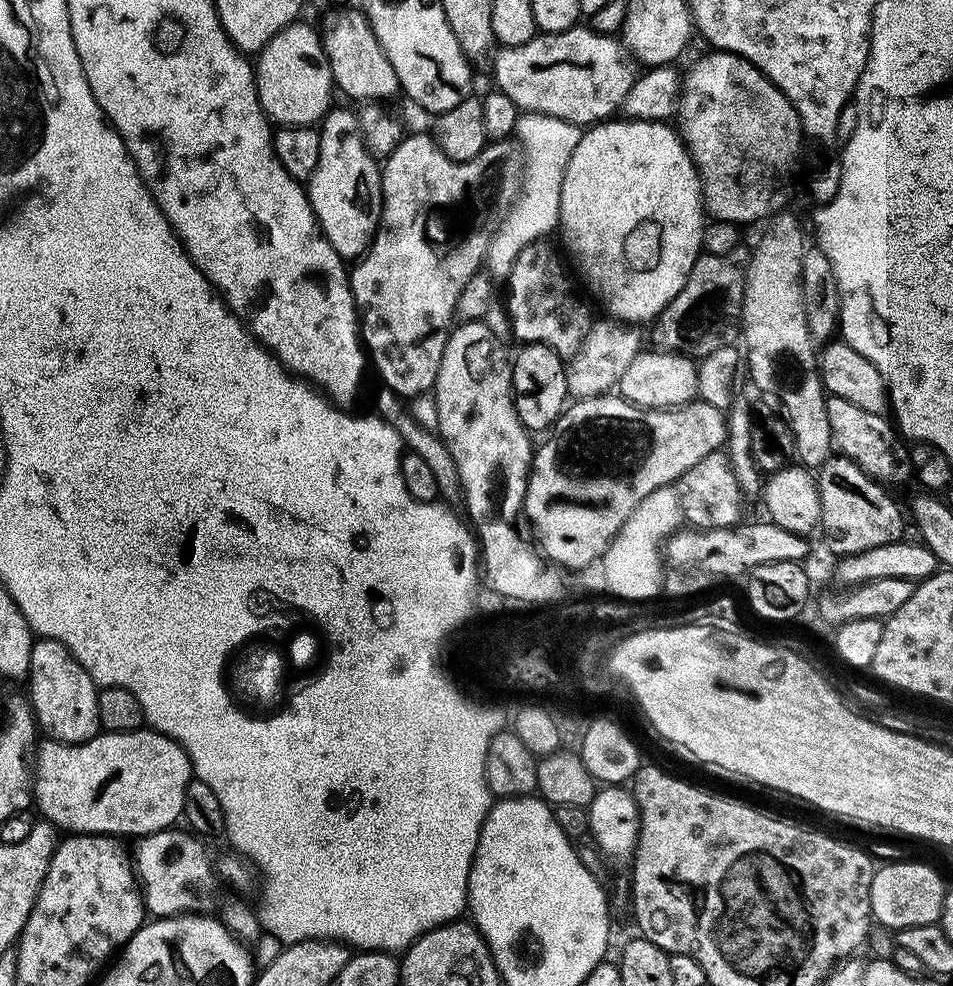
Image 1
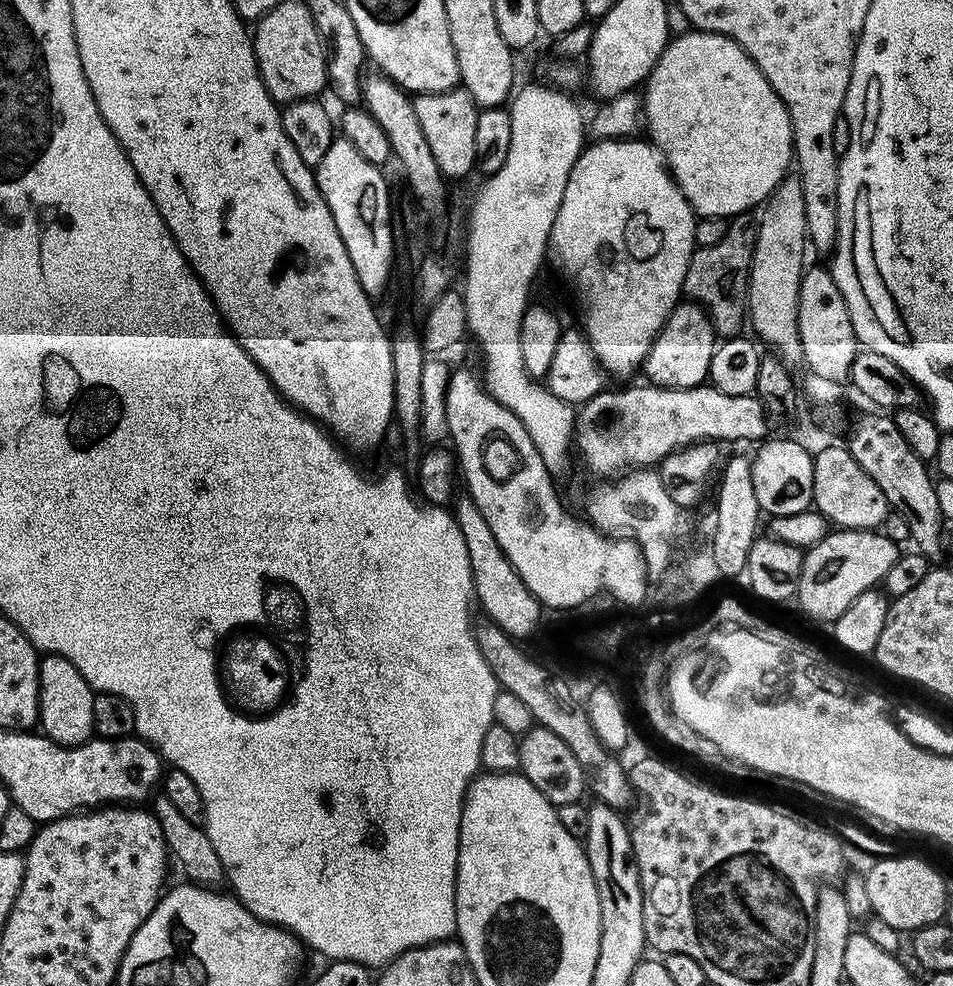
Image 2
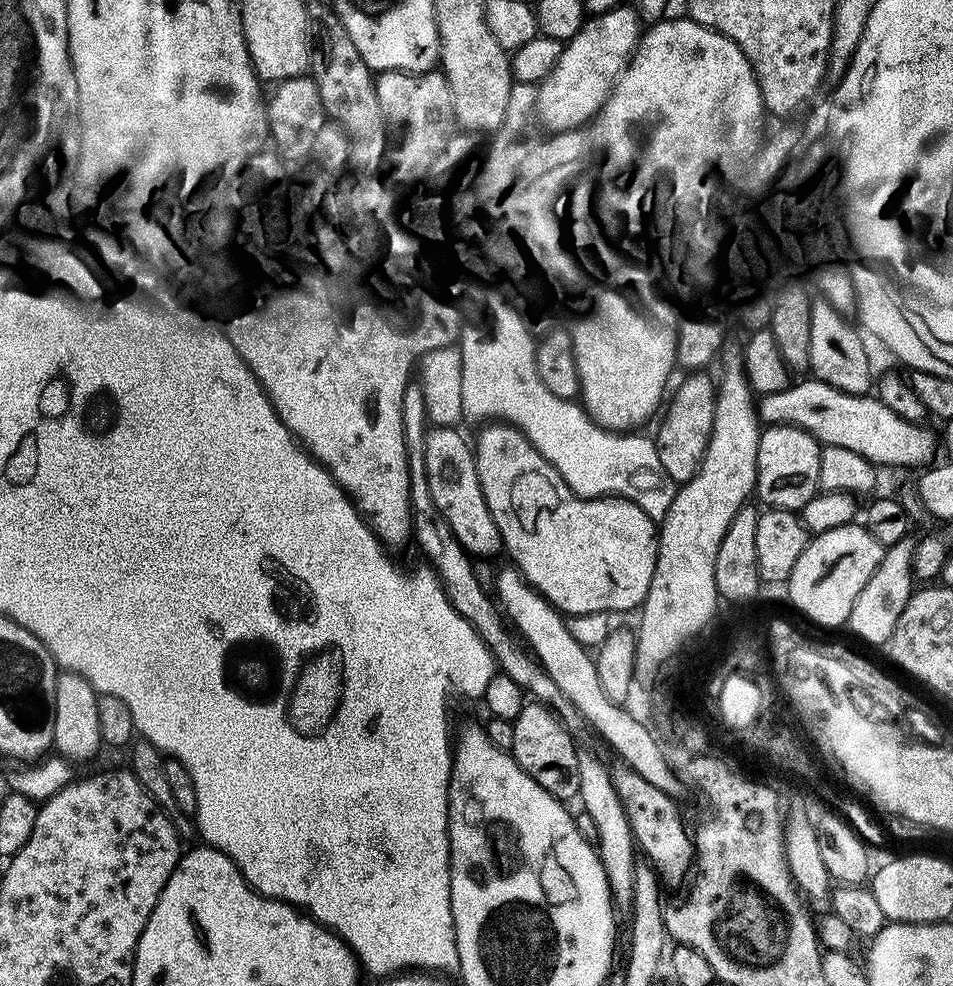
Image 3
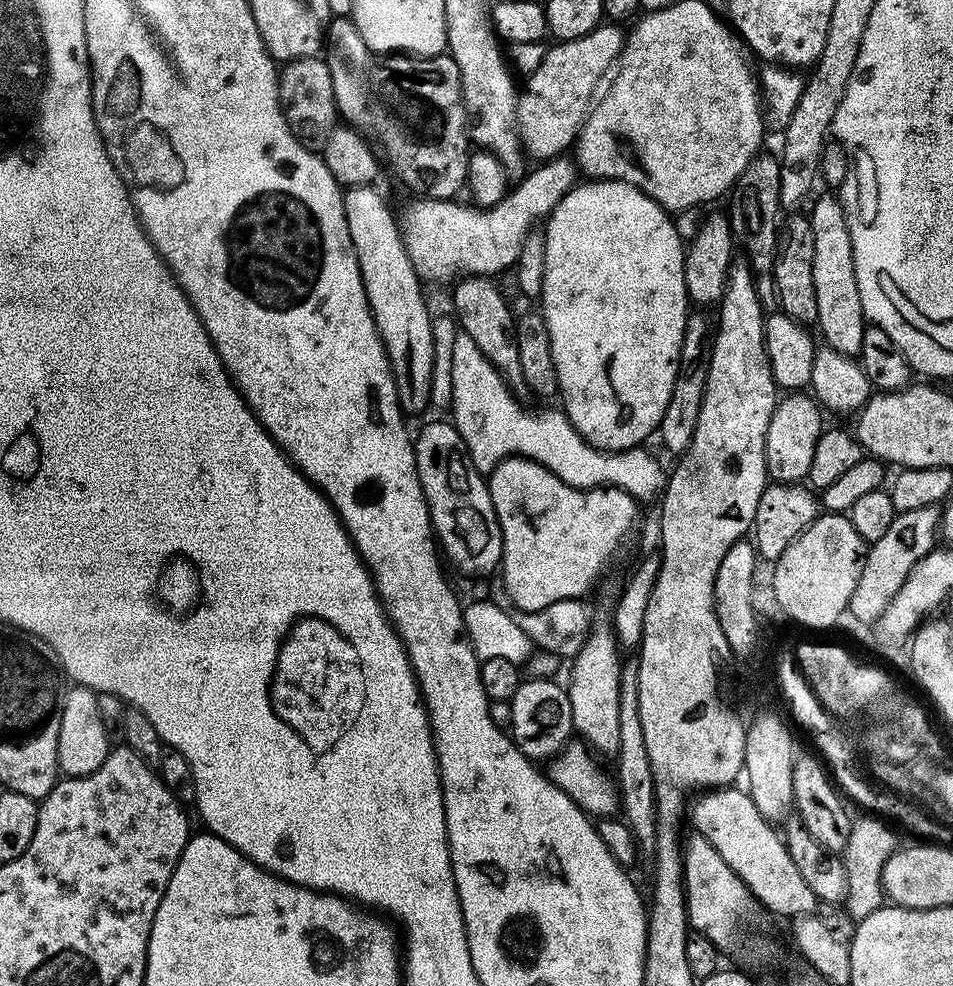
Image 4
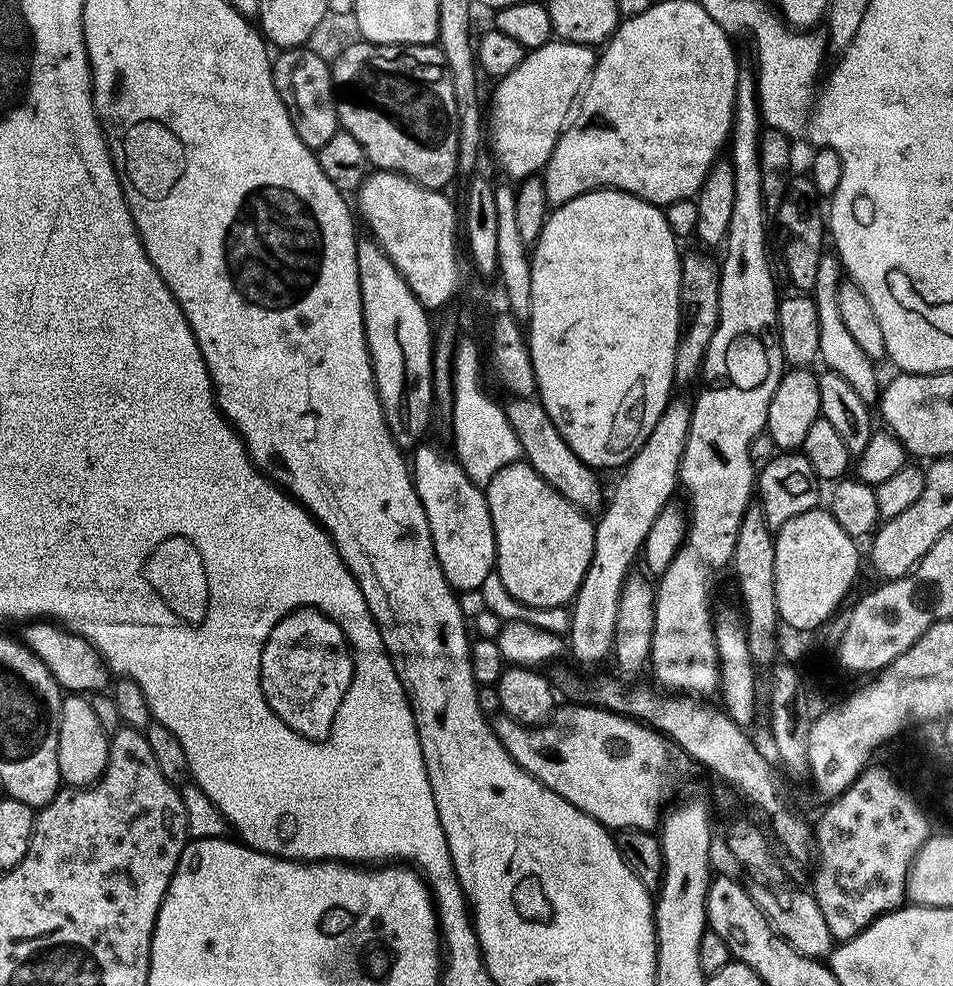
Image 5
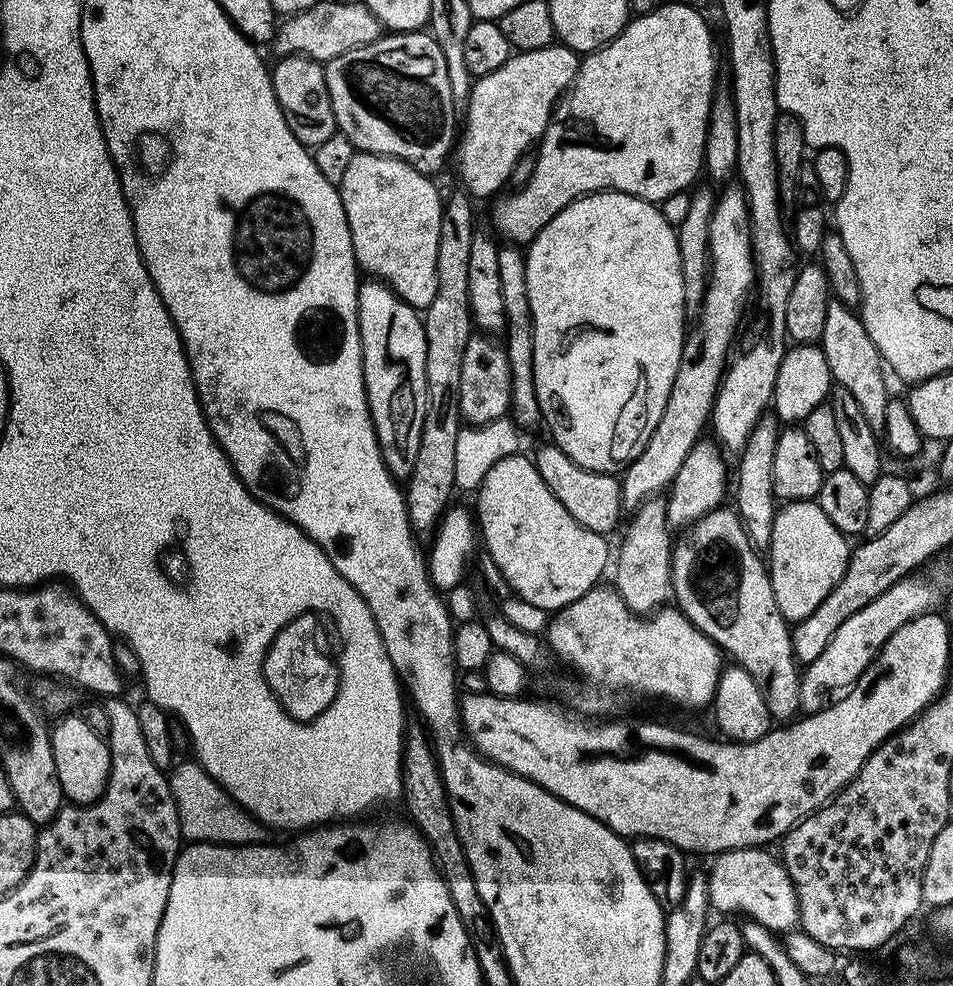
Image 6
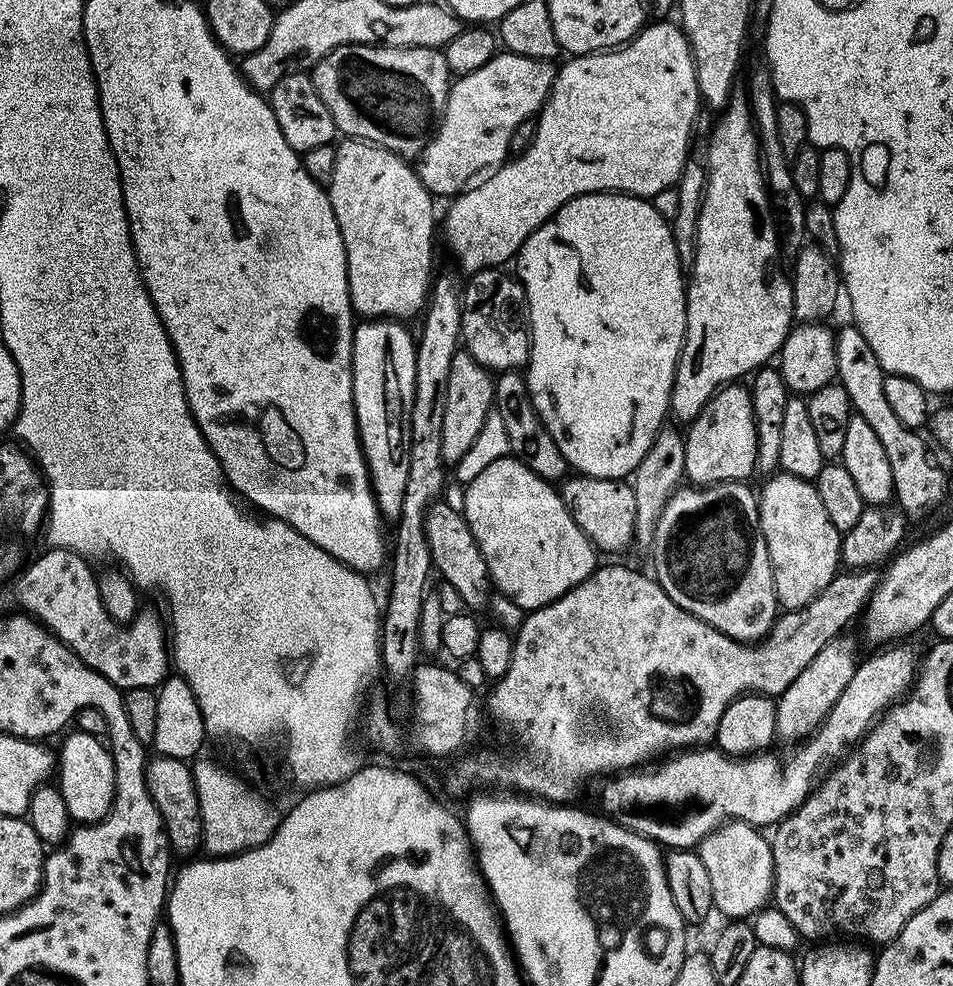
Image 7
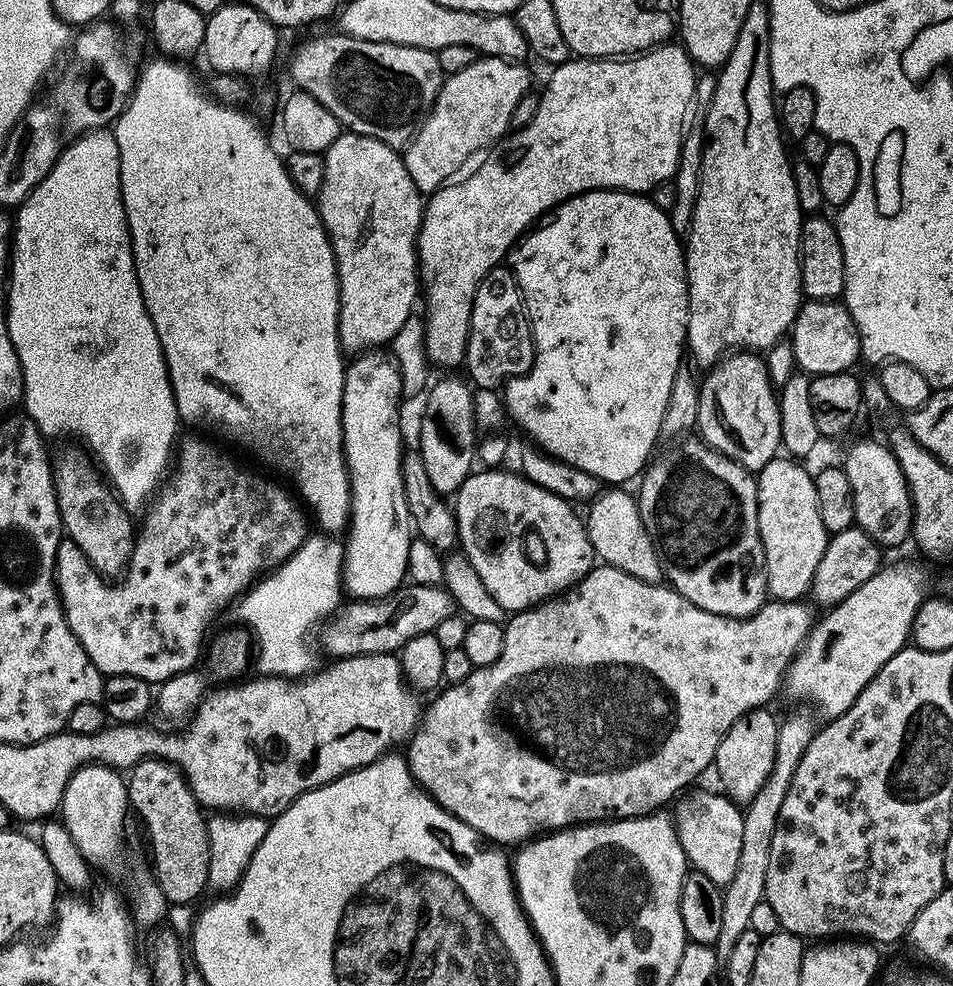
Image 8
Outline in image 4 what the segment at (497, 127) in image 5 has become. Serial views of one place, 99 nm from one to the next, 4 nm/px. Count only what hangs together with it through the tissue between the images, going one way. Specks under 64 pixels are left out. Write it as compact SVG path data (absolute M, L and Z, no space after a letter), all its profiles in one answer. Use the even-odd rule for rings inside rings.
M601 24L582 38L551 45L538 70L527 77L526 86L517 97L516 118L521 143L531 159L543 162L563 155L575 143L587 119L598 82L608 68L615 65L624 46L626 38L619 28L616 24Z

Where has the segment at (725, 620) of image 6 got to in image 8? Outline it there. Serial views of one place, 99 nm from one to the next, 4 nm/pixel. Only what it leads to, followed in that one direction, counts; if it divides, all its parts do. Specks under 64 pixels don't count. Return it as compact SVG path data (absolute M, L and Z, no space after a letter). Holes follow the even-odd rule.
M681 439L677 448L660 457L657 455L645 467L639 481L640 513L661 557L669 565L677 564L677 568L667 569L667 583L682 594L682 598L702 610L710 610L710 614L742 620L756 613L769 599L768 572L764 569L764 547L758 530L756 476L735 460L708 447L703 440L688 439Z

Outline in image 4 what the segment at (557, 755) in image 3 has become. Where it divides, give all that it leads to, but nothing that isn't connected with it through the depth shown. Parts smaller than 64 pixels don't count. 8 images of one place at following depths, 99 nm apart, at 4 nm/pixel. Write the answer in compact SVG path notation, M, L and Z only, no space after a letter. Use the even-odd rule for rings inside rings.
M528 678L514 690L511 698L512 726L510 735L518 750L533 762L548 762L573 739L572 707L568 689L552 678Z

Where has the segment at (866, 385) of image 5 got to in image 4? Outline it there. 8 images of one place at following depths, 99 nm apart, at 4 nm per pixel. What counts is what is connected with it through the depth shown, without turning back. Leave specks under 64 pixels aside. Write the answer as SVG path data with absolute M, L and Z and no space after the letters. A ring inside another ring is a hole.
M835 195L820 196L816 201L813 199L812 212L808 216L810 230L814 232L814 298L816 299L815 327L820 327L820 332L824 335L823 343L841 352L844 356L853 358L859 357L864 329L866 327L866 317L862 310L862 302L858 294L858 278L854 270L854 250L852 249L852 239L848 229L848 220L844 216L844 205Z

